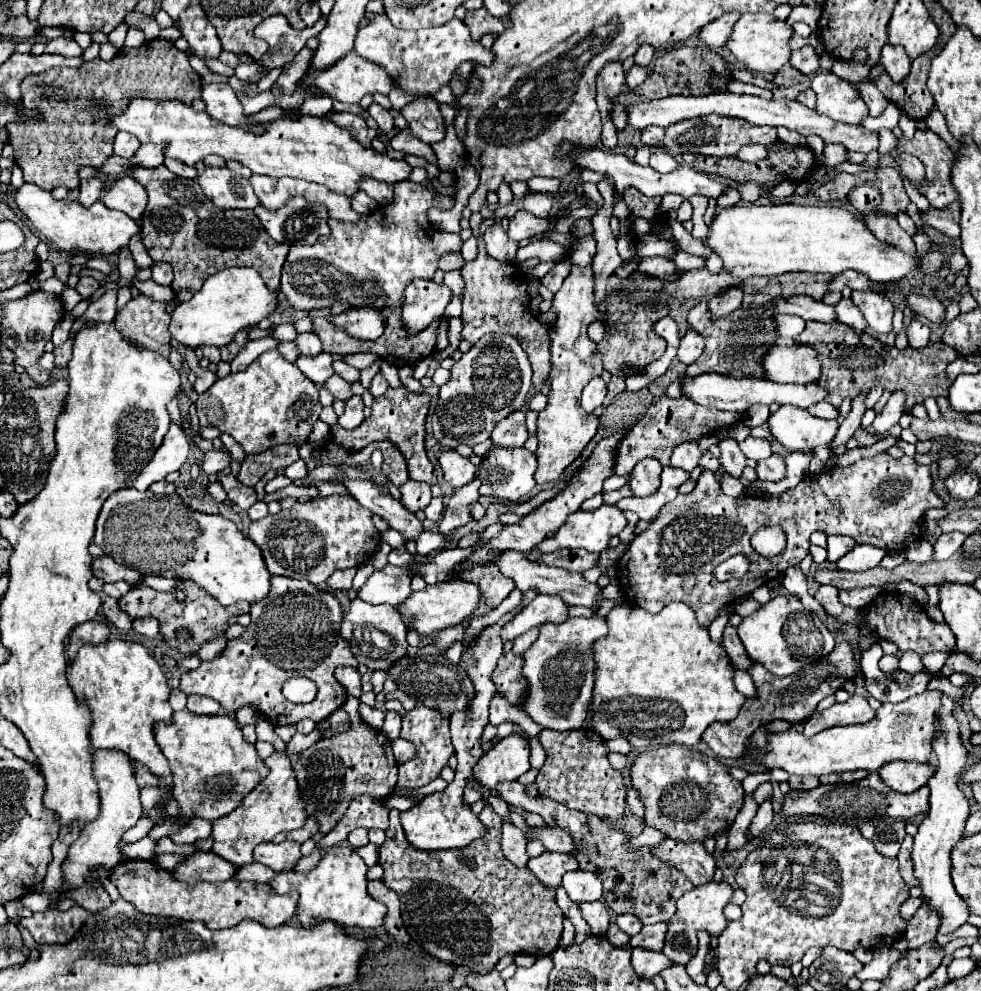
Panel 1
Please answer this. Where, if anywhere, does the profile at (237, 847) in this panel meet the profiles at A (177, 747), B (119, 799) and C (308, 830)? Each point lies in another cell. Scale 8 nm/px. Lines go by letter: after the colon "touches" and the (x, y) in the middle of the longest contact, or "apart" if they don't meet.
A: touches (253, 788)
B: apart
C: touches (299, 826)

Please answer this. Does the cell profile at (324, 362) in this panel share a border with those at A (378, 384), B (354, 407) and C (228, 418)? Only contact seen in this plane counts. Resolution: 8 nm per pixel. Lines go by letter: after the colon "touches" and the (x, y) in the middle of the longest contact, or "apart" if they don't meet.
A: apart
B: apart
C: touches (305, 374)

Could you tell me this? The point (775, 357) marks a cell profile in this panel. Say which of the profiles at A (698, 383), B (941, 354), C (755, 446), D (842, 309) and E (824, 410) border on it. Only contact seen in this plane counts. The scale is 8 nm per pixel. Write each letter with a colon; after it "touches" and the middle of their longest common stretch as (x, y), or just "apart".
A: touches (790, 383)
B: touches (818, 355)
C: apart
D: apart
E: apart

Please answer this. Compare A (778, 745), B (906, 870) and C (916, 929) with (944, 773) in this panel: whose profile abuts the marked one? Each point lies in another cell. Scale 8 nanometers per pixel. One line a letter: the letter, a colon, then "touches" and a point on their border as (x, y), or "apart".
A: touches (935, 722)
B: touches (912, 861)
C: touches (936, 912)

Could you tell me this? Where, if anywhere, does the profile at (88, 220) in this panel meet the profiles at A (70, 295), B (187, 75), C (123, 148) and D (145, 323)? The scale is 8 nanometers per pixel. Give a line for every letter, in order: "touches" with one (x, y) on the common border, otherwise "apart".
A: apart
B: touches (38, 186)
C: apart
D: apart

